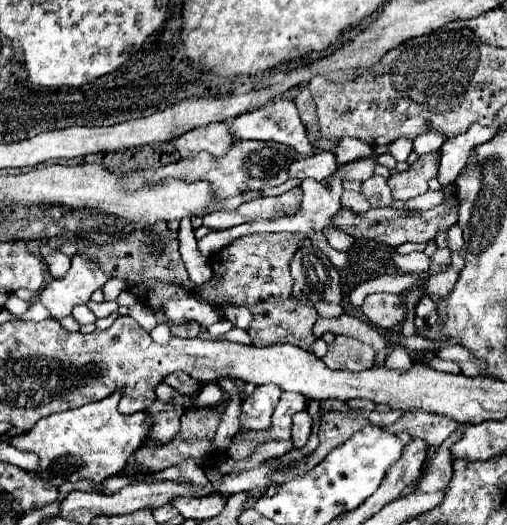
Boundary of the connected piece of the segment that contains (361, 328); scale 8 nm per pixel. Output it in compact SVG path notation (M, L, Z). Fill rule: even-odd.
M340 314L338 318L322 318L318 316L316 320L316 328L312 330L318 338L326 332L332 334L346 334L352 336L356 340L362 340L366 344L372 344L374 350L384 350L386 348L386 340L380 336L380 332L370 326L368 322L356 318L356 316L348 316L348 314Z

